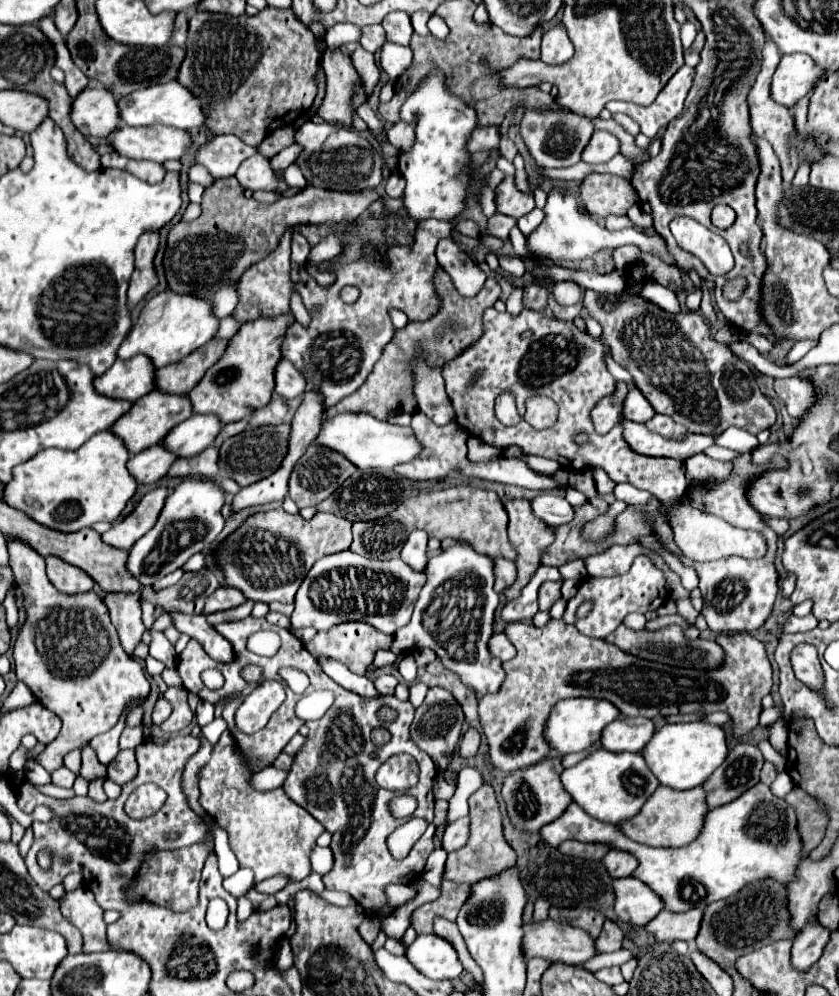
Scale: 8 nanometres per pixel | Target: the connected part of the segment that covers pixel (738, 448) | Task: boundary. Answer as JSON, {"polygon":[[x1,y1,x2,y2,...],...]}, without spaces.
{"polygon":[[728,428,726,432,722,432,714,438,714,444,722,446,722,448,728,448,728,450,734,450,738,454,752,452,752,450,758,448,756,436,750,434,750,432,744,432,742,428]]}

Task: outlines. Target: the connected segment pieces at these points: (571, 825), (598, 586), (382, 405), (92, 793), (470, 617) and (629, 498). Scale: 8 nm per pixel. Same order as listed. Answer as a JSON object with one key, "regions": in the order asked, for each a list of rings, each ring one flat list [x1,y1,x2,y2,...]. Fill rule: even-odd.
{"regions":[[[758,782,746,794,738,796,738,800,710,810,702,834,688,846,680,848,652,848,638,844,624,836,618,826,594,820,574,802,570,802,558,820,546,824,540,834,550,846,560,846,564,840,574,838,580,842,610,844,612,848,634,854,640,860,634,876,646,882,662,898,668,910,686,912,690,908,702,908,702,904,724,900,754,880,772,878,782,884,794,882,798,864,804,860,796,824,794,808,786,804,784,798,774,796,770,786]],[[636,556,632,562,632,568,624,576,614,576,614,578,586,578,578,586,578,594,568,602,568,608,564,612,564,622,574,624,582,634,592,636,592,638,604,638,610,632,616,630,618,624,622,624,624,616,630,612,648,612,648,610,658,610,666,602,666,578,664,574,652,564,648,556],[592,600,592,612,584,618,576,616,576,610,580,604]],[[438,268,434,276,434,286,442,298,442,308,436,316,432,316,428,322,408,322,406,328,396,330,394,338,386,344,380,360,376,362,372,374,366,378,362,388,358,392,342,398,334,408,330,408,326,414,336,416,342,412,366,412,378,420,386,420,392,414,414,414,416,412,416,396,414,396,414,370,412,370,412,358,422,356,422,360,438,368,444,362,456,358,462,348,468,348,478,340,478,334,482,334,482,316,487,308,490,308,500,298,501,287,492,277,487,278,483,289,476,298,464,298,456,292,450,276]],[[94,778,94,780,90,780,88,796,90,796,92,800,96,800,96,802,104,802,104,800,106,800,106,794,104,794,104,790,102,790,102,782,104,782,104,778]],[[466,542,452,544,428,562,426,574,428,582,420,592,410,624,394,634,394,654,430,648,444,664,444,668,456,672,462,684,468,686,478,698,498,692,506,674,502,670,502,660,492,656,488,650,488,640,492,638,494,626,494,612,500,602,498,594,494,592,494,560,490,556,478,554],[458,636,462,636,462,652,466,654,450,654,442,648,442,644,448,646,448,642]],[[618,483,613,492,617,500,622,500,628,505,646,504,654,498,649,492,639,490,628,483]]]}

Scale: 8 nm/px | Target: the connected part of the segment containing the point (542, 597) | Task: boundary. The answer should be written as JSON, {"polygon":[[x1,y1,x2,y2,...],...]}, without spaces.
{"polygon":[[546,580,546,584,542,584,542,588,539,588,538,592,540,611,548,611,552,608,552,604,562,596,560,588,562,588,562,582,548,582]]}

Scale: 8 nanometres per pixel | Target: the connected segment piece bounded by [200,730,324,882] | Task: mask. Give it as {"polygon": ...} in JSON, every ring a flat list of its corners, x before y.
{"polygon":[[226,730,216,744,210,762,200,772,200,804,228,832,230,848,242,868,254,872,254,882,262,882,276,874,288,876,290,882,302,882,310,872,310,852,316,838,324,832,304,808,294,804,282,788,272,792,256,792,248,786,252,774,234,752,234,740]]}

